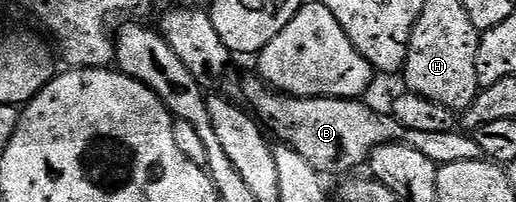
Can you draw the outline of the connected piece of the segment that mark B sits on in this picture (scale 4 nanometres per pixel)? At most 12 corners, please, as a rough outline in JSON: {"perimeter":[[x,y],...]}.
{"perimeter":[[245,81],[265,132],[321,173],[410,145],[437,165],[484,158],[463,130],[406,129],[360,99],[297,99]]}

